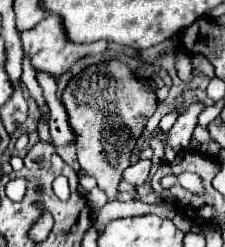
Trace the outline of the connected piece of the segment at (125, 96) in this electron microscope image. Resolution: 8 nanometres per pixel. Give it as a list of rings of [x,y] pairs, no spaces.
[[[111,59],[89,65],[75,75],[67,83],[61,99],[67,107],[71,129],[75,131],[75,147],[81,171],[93,175],[97,185],[107,193],[109,201],[113,201],[119,193],[121,175],[131,165],[135,141],[139,139],[147,119],[155,113],[157,99],[153,89],[143,83],[125,63]]]

